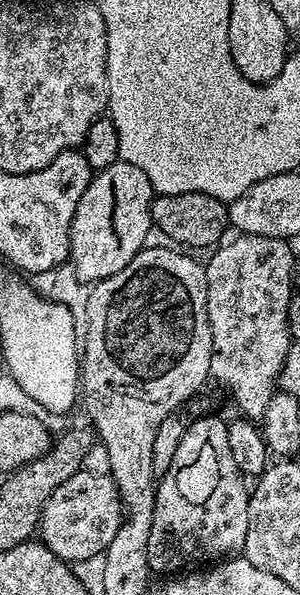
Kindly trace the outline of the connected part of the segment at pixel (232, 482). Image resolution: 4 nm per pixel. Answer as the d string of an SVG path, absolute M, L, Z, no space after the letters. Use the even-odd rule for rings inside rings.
M165 471L155 486L153 527L149 531L149 563L152 574L175 575L186 565L194 566L201 560L220 559L221 555L234 558L245 547L245 531L249 531L249 485L242 473L238 475L171 475Z

